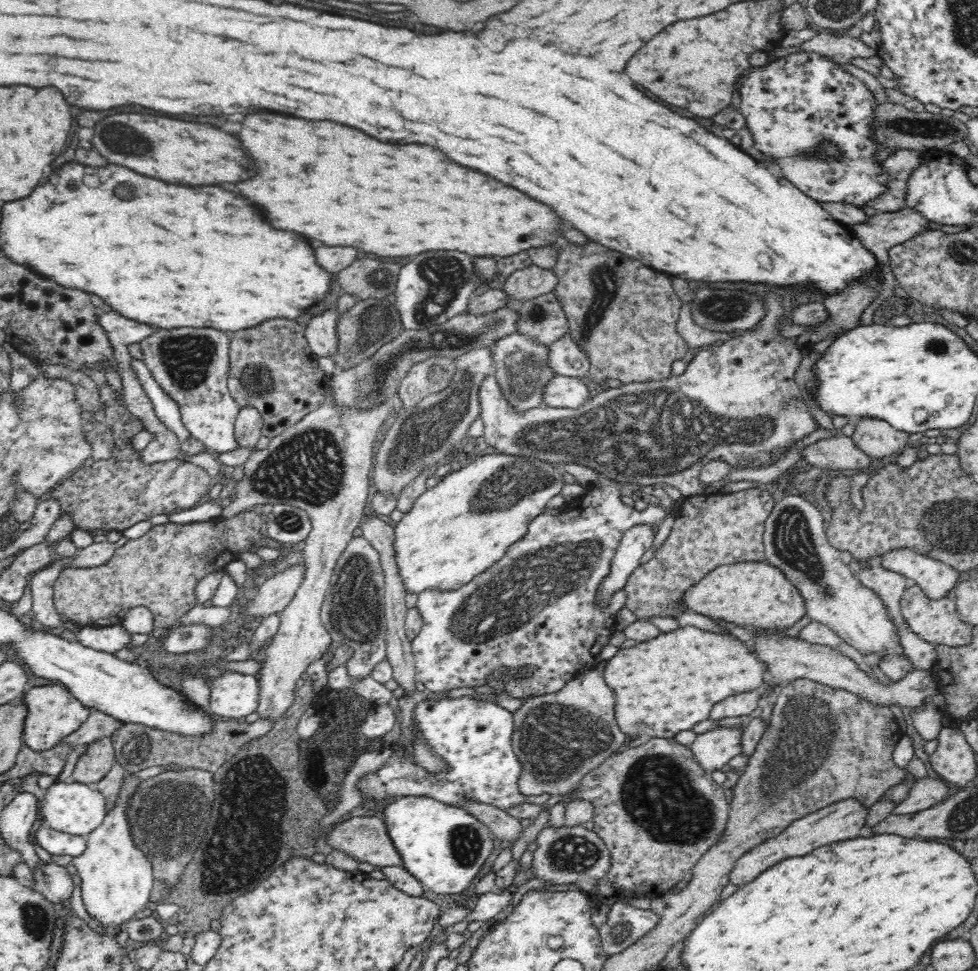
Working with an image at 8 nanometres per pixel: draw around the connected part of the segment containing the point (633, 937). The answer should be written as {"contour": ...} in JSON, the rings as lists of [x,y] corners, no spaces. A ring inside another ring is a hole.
{"contour":[[[624,901],[613,904],[607,922],[599,928],[602,948],[610,955],[618,954],[654,930],[660,919],[651,908],[639,909]]]}

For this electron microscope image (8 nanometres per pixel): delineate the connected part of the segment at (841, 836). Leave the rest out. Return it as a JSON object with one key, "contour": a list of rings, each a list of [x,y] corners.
{"contour":[[[855,798],[844,799],[830,806],[825,806],[804,818],[798,819],[790,828],[784,830],[778,836],[768,839],[750,853],[744,854],[742,858],[736,862],[736,866],[730,873],[730,882],[735,885],[744,885],[744,882],[750,882],[757,876],[760,876],[765,870],[771,866],[777,865],[778,862],[785,858],[802,857],[821,846],[832,845],[832,842],[842,842],[858,838],[860,830],[866,825],[866,816],[869,807],[862,804]]]}

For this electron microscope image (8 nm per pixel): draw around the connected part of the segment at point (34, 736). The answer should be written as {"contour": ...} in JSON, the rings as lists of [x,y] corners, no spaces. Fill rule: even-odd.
{"contour":[[[60,684],[32,687],[18,701],[26,705],[22,742],[32,750],[43,751],[55,747],[64,736],[76,732],[90,716],[90,707],[84,706]]]}

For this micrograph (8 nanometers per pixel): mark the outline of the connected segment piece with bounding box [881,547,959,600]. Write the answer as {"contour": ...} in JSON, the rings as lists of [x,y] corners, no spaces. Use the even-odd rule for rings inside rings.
{"contour":[[[908,547],[882,555],[882,567],[912,578],[929,599],[938,600],[953,592],[959,571],[945,562],[918,554]]]}

